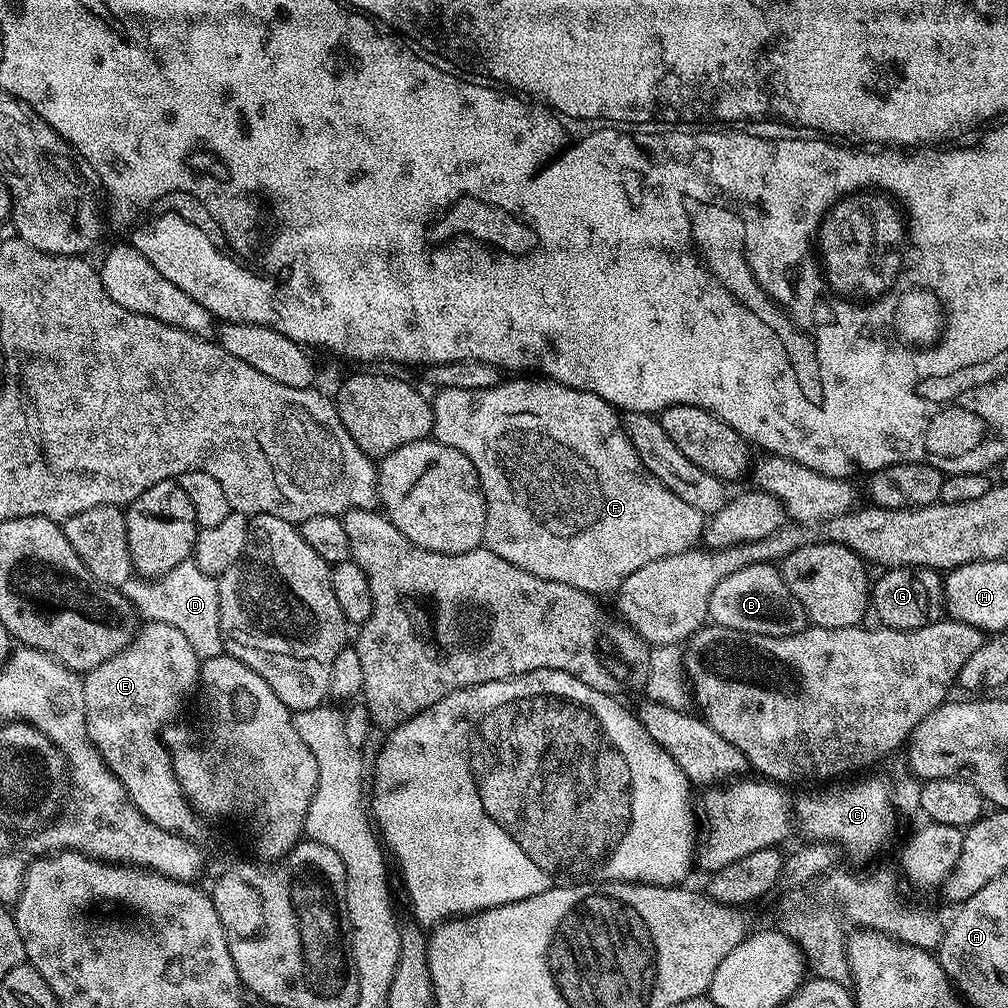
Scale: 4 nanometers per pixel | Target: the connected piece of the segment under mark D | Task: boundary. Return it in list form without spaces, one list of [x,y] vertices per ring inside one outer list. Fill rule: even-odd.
[[[189,558],[174,570],[155,578],[133,578],[120,585],[119,592],[136,607],[137,613],[148,622],[166,622],[188,639],[201,661],[224,652],[220,629],[220,585],[211,576],[198,570],[195,559]]]

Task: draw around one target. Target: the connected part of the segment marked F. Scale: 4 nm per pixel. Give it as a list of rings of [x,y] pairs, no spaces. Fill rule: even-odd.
[[[508,378],[486,390],[442,388],[431,397],[431,401],[434,414],[432,436],[446,446],[454,446],[454,450],[462,450],[462,454],[466,454],[466,458],[474,462],[474,470],[480,479],[480,489],[488,511],[483,547],[498,554],[498,558],[506,558],[506,562],[543,580],[562,582],[566,586],[574,586],[583,592],[612,594],[622,586],[622,582],[626,582],[626,578],[630,578],[630,574],[634,574],[634,570],[642,570],[646,562],[654,562],[670,554],[682,554],[695,549],[701,543],[706,527],[704,513],[694,510],[694,506],[689,506],[687,502],[682,502],[682,498],[678,498],[674,490],[658,482],[658,478],[654,478],[654,474],[650,474],[650,470],[642,466],[642,462],[634,454],[634,446],[630,446],[622,430],[617,409],[607,404],[602,398],[598,398],[598,394],[590,394],[586,390],[571,388],[560,384],[557,380],[547,378]]]

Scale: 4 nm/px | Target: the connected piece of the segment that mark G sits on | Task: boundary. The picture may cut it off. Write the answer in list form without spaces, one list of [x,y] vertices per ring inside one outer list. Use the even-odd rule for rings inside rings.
[[[889,568],[883,573],[885,576],[875,577],[870,588],[870,608],[881,625],[893,628],[899,632],[918,630],[922,626],[930,626],[938,622],[945,615],[944,581],[941,573],[935,568]]]

